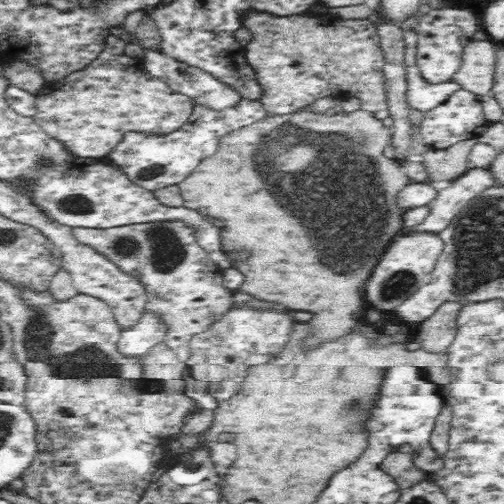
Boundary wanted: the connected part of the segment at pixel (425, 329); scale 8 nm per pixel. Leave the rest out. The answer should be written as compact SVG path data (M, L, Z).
M446 300L442 302L420 326L416 326L416 341L422 351L430 354L442 354L450 348L456 334L456 318L461 303Z

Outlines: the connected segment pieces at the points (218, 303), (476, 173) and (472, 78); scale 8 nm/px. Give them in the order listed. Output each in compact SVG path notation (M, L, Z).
M146 223L119 226L107 229L77 228L72 232L74 238L84 246L92 248L100 256L108 259L125 275L134 276L144 285L147 294L145 312L154 314L160 323L172 334L182 338L207 331L216 321L219 321L232 307L233 291L224 286L223 269L217 267L208 253L196 243L192 231L182 223Z
M469 169L466 174L440 190L428 204L428 216L416 226L404 228L399 234L426 233L439 235L468 203L482 192L497 186L488 169Z
M488 40L471 41L462 48L460 68L452 76L452 81L460 89L479 98L489 94L495 68L497 45Z

